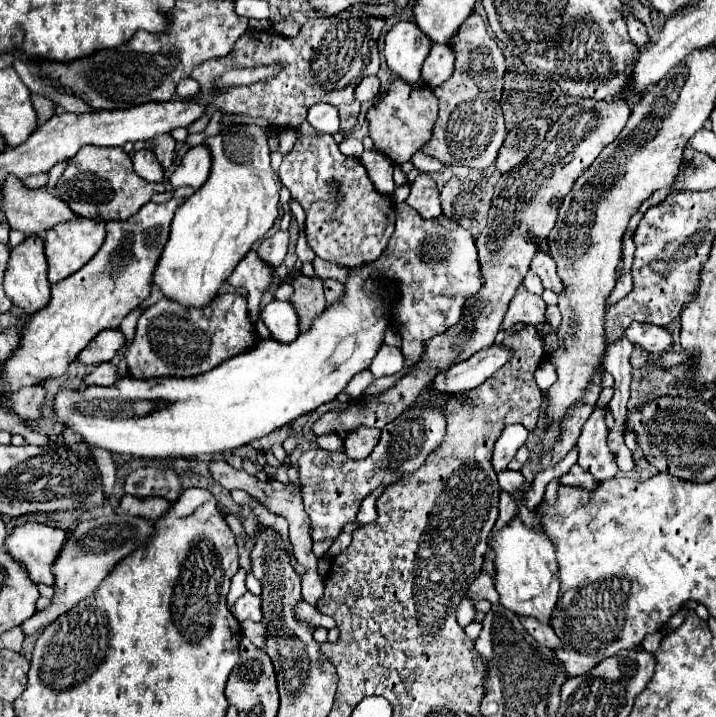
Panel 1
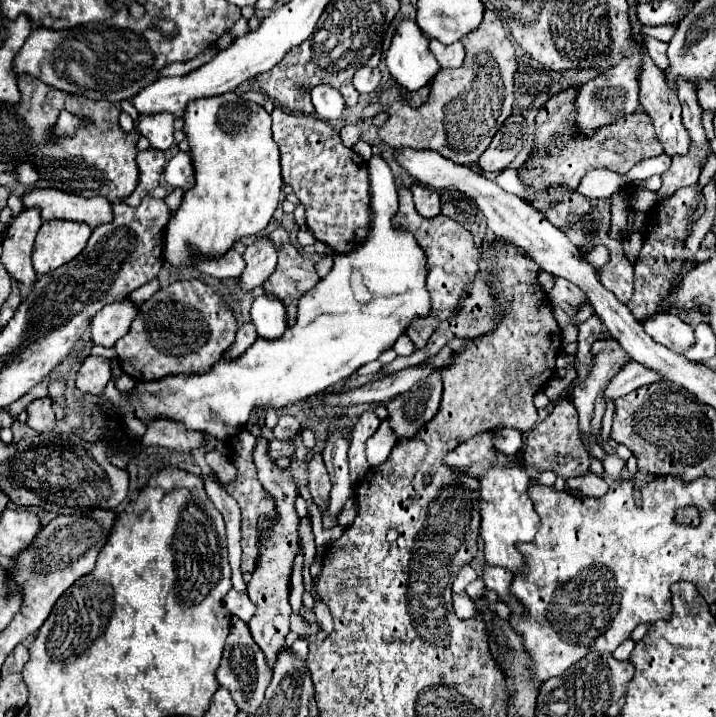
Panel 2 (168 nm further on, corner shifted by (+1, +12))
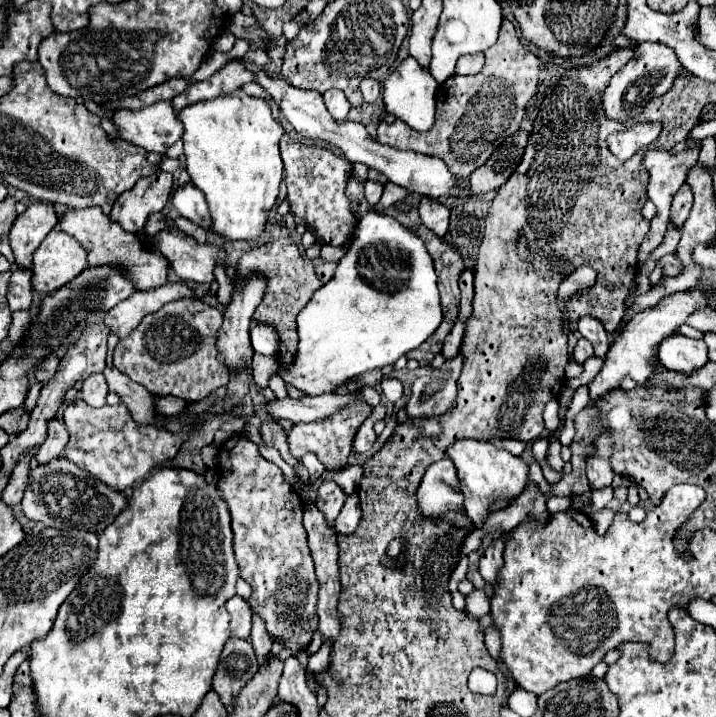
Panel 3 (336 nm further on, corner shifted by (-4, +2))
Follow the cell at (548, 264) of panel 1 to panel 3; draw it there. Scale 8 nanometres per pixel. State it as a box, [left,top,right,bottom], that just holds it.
[578,316,610,358]

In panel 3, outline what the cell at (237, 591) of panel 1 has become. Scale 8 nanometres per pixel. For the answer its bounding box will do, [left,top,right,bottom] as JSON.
[218,434,318,652]

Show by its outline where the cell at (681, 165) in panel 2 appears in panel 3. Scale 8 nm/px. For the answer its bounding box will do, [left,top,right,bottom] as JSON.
[670,184,694,226]

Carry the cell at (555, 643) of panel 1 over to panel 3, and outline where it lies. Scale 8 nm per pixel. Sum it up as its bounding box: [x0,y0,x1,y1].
[480,538,504,588]

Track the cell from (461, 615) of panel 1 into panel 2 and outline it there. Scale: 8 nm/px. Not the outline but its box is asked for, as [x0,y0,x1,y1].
[453,564,477,592]

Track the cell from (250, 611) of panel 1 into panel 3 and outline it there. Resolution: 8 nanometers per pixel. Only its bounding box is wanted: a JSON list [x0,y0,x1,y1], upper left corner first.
[226,596,252,638]

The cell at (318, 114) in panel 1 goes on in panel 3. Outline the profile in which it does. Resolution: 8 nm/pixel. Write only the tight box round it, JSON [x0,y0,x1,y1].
[324,90,350,122]

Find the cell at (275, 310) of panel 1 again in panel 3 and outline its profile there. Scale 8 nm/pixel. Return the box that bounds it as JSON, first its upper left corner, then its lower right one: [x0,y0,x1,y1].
[250,324,280,356]

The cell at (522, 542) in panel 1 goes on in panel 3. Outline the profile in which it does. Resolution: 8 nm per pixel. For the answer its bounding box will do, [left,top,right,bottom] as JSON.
[448,440,528,528]

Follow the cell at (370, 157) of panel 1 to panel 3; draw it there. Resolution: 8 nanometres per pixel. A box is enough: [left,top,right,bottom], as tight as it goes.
[278,208,442,396]

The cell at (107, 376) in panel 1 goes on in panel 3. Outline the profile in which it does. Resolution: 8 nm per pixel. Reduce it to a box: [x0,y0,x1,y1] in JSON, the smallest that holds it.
[82,374,108,408]

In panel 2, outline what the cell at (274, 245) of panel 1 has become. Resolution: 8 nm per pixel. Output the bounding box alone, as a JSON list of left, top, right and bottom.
[239,238,277,292]

